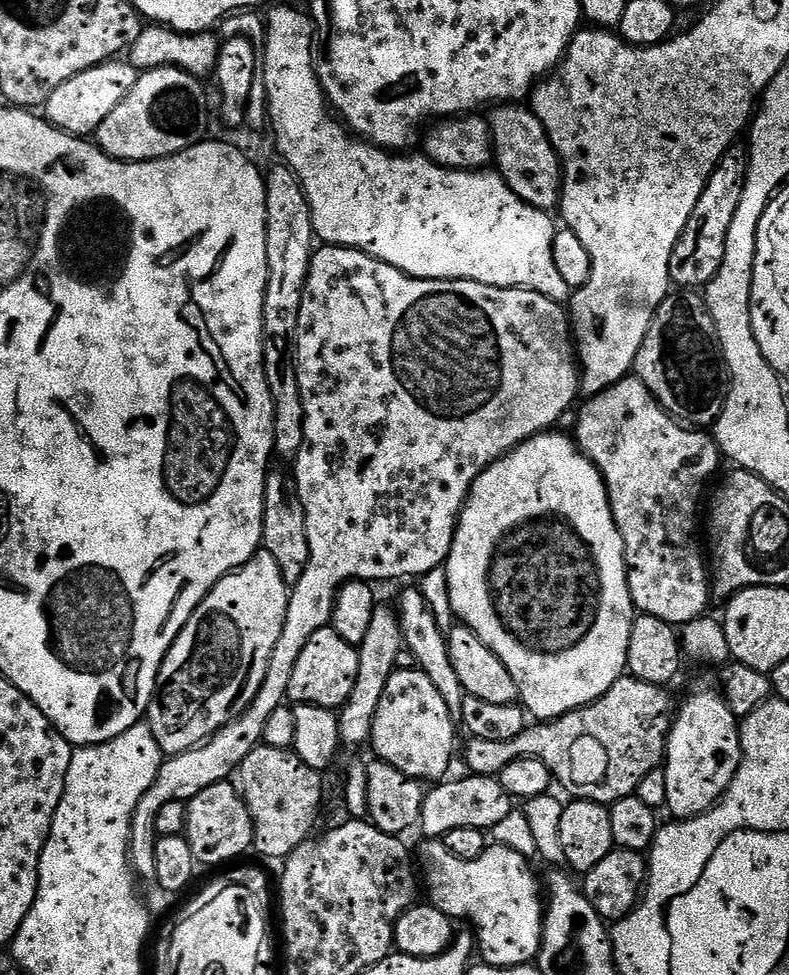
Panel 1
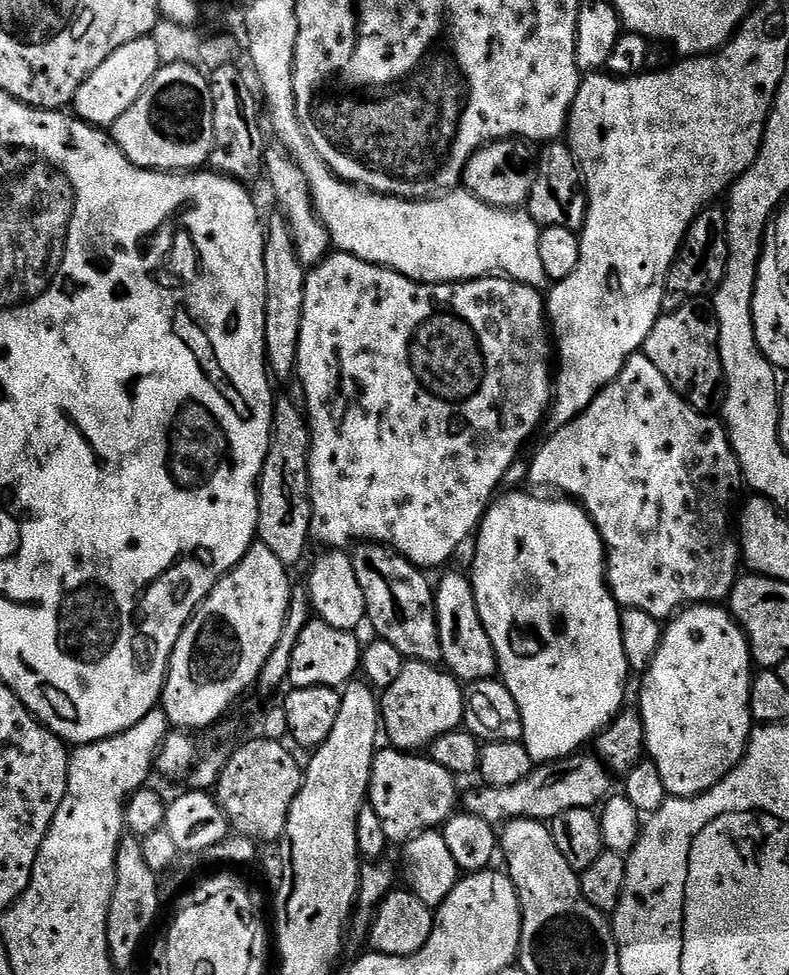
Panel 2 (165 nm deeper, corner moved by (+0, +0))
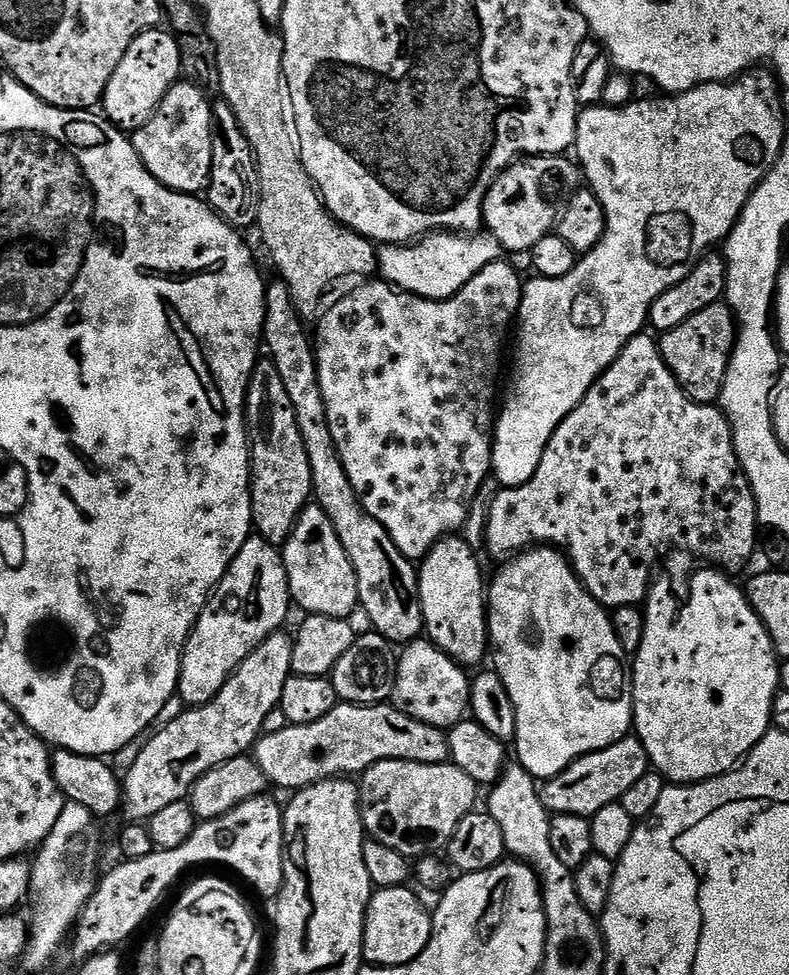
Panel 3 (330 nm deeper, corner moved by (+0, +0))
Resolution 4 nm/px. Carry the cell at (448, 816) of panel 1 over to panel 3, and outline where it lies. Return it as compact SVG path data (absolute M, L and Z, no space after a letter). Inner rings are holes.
M629 734L608 748L578 758L570 767L562 770L562 774L543 781L540 797L549 813L591 818L598 814L598 810L602 810L602 806L610 806L620 801L626 790L630 790L630 786L634 786L634 782L638 782L638 778L642 778L649 771L650 761L643 742Z

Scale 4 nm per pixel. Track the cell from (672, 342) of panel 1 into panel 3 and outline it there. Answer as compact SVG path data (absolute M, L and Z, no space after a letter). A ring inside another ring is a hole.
M721 302L706 306L706 310L698 310L694 318L686 318L682 326L674 326L674 330L659 337L660 353L666 366L680 383L681 390L696 404L715 405L719 401L737 331L738 325L732 309L727 303Z

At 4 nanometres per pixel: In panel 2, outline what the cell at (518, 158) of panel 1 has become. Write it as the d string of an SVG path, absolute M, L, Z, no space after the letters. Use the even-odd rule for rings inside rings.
M548 142L543 145L544 153L538 160L536 181L526 205L526 211L541 229L562 226L566 230L579 233L586 222L588 213L588 193L584 190L580 167L571 148L564 142Z

